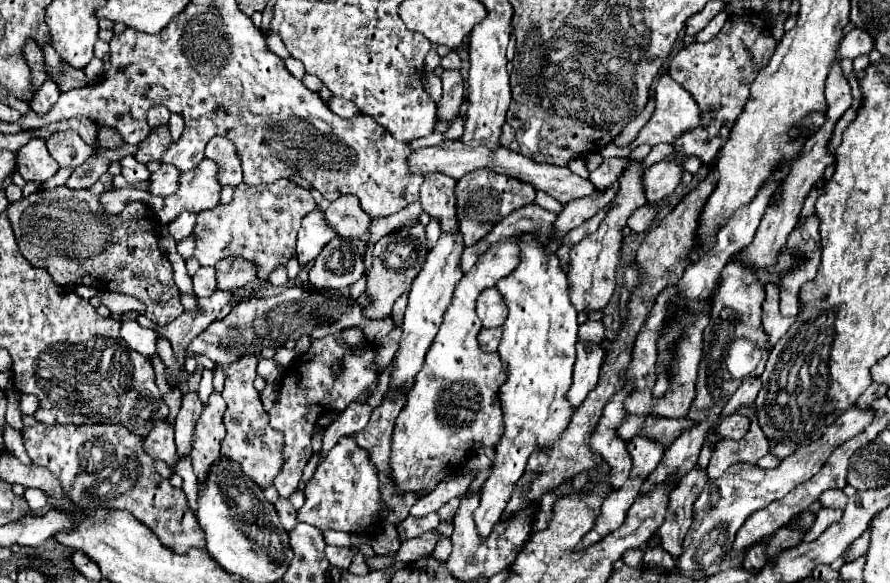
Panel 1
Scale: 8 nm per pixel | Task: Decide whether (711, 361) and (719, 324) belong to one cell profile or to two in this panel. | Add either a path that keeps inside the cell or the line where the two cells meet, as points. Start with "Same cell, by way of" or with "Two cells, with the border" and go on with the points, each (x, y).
Same cell, by way of (720, 343)

